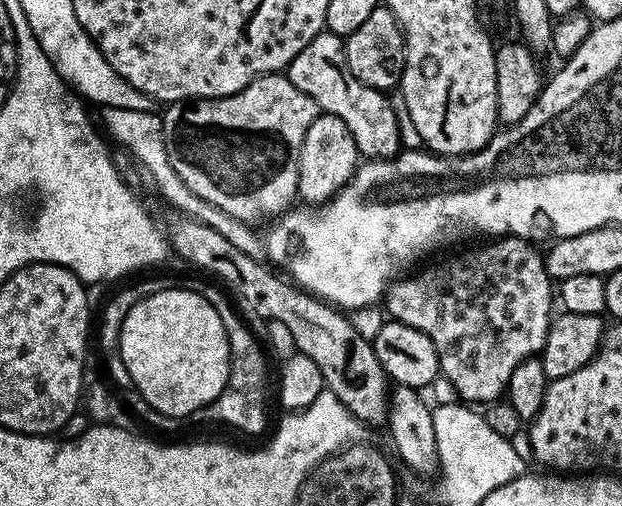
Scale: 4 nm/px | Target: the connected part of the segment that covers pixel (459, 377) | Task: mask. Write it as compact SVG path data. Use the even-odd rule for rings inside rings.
M500 236L482 243L486 244L470 248L451 260L430 264L407 280L395 279L384 297L384 312L389 319L420 330L436 346L441 379L454 387L459 401L470 406L485 406L503 399L512 370L541 353L552 319L550 303L553 305L556 300L543 253L537 252L531 241Z

